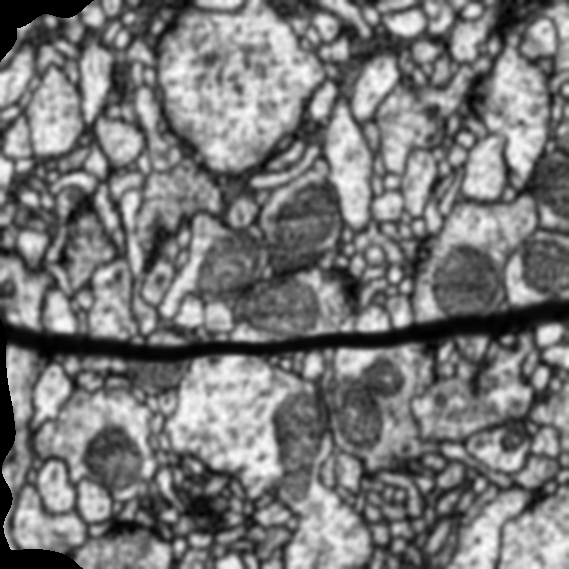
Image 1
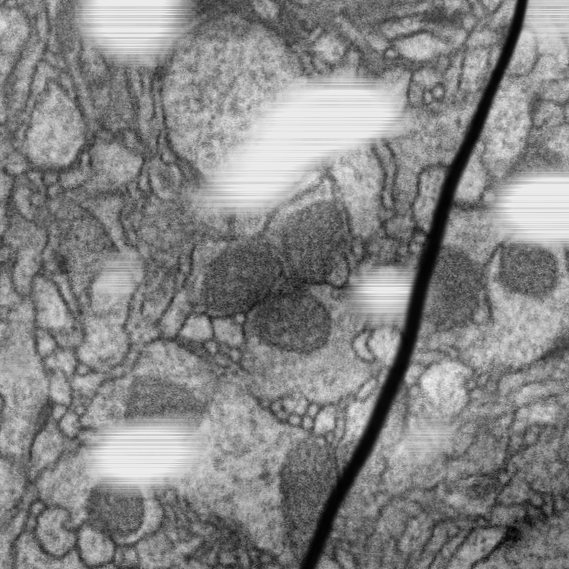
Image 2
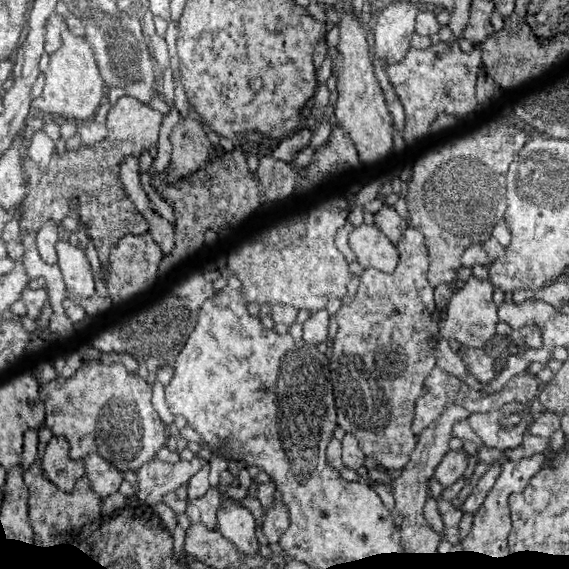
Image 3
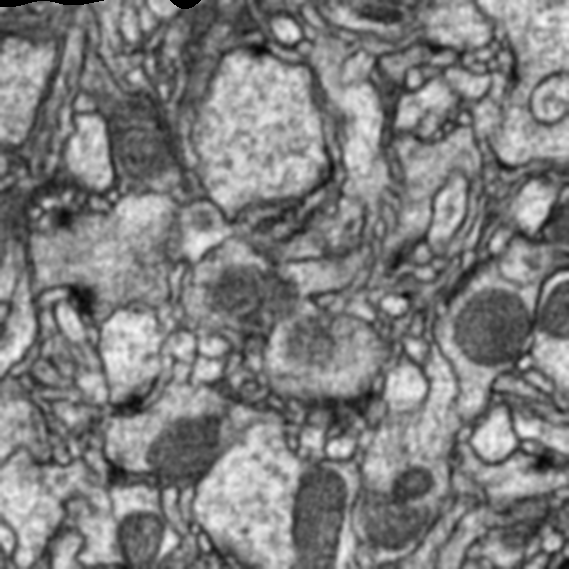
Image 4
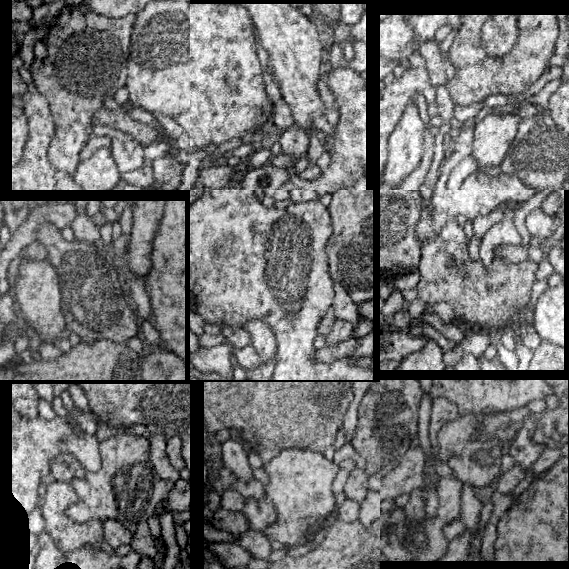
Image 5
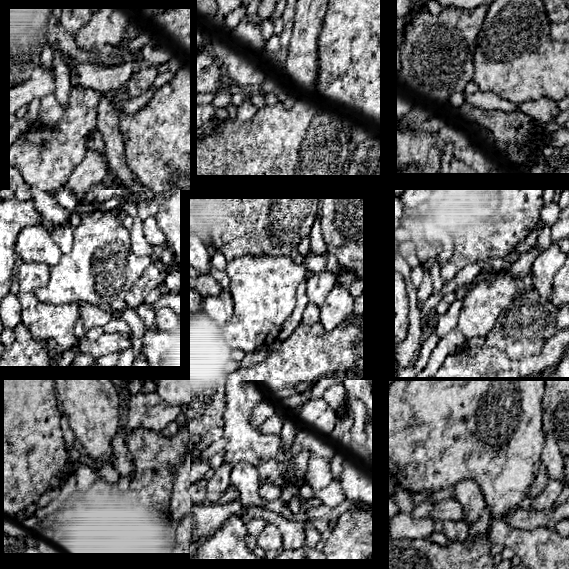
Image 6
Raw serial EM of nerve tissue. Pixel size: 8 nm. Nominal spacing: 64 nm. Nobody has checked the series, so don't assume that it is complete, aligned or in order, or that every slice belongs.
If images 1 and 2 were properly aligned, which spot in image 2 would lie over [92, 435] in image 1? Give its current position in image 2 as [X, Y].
[93, 484]

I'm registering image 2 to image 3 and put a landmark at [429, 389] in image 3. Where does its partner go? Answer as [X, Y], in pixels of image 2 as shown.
[394, 462]

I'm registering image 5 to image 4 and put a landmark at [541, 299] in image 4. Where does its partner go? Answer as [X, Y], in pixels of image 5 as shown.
[135, 30]

